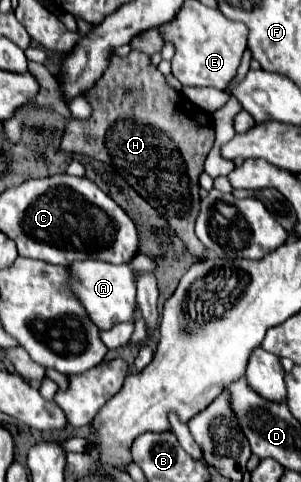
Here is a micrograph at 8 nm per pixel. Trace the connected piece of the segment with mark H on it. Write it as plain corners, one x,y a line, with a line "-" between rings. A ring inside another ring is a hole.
132,50
126,58
110,56
108,68
102,78
84,94
92,106
92,116
86,122
70,122
64,128
64,136
60,142
62,152
70,154
86,154
98,162
116,166
118,174
166,220
170,230
184,242
186,250
204,260
206,248
198,242
194,234
194,224
200,212
200,196
198,196
198,176
204,172
206,154
214,144
214,128
210,128
210,116
196,104
192,104
184,94
170,90
164,82
160,70
152,64
150,56
138,50

